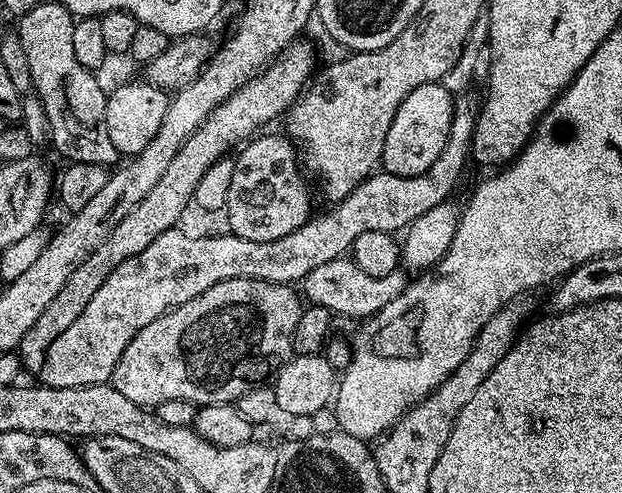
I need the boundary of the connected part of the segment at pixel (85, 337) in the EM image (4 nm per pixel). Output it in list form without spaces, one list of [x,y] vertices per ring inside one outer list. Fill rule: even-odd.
[[[468,96],[454,97],[450,138],[444,151],[440,151],[440,159],[428,171],[411,177],[375,171],[327,213],[311,216],[292,235],[284,235],[284,239],[253,241],[233,235],[189,237],[178,227],[164,231],[140,255],[132,255],[132,259],[120,263],[104,279],[104,287],[92,295],[88,307],[48,347],[48,359],[44,359],[40,374],[41,384],[48,387],[105,385],[112,371],[116,371],[120,355],[124,355],[124,349],[138,332],[169,309],[196,299],[208,287],[224,283],[224,279],[260,279],[277,285],[300,283],[308,271],[316,271],[316,267],[343,256],[353,246],[356,235],[364,235],[364,231],[397,234],[420,219],[424,211],[436,207],[436,203],[451,200],[450,192],[462,177],[466,156],[471,156],[474,125],[478,122],[479,106]]]

